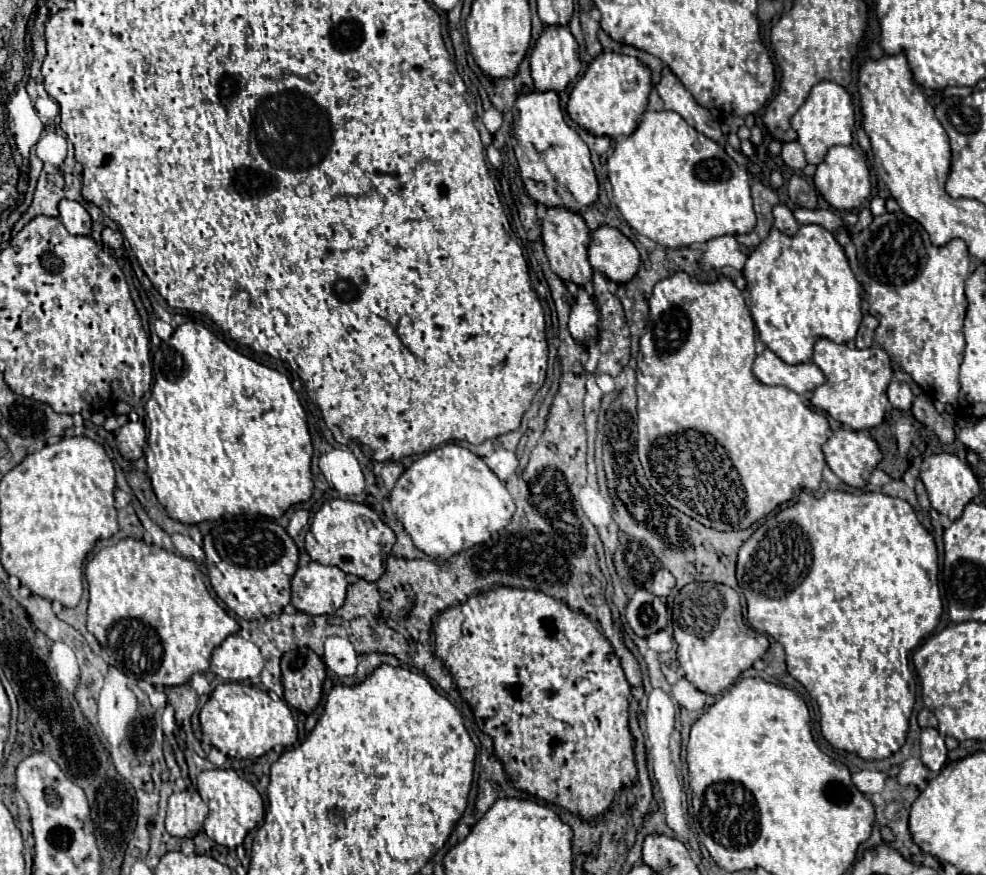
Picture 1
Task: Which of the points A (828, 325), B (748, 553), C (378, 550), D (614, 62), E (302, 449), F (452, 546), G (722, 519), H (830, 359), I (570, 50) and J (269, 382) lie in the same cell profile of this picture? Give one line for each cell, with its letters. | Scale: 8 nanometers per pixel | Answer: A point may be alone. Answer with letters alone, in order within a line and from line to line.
A
B
C
D
E J
F
G
H
I

